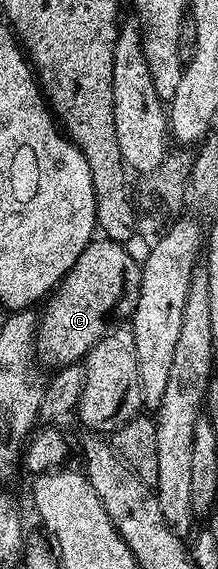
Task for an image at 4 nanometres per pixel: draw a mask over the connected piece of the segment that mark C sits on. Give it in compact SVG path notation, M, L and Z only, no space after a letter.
M105 237L93 238L75 260L74 267L47 300L44 313L38 319L38 339L41 352L56 367L77 364L87 356L108 331L106 317L122 301L125 310L136 305L141 287L141 264L129 255L123 242Z

